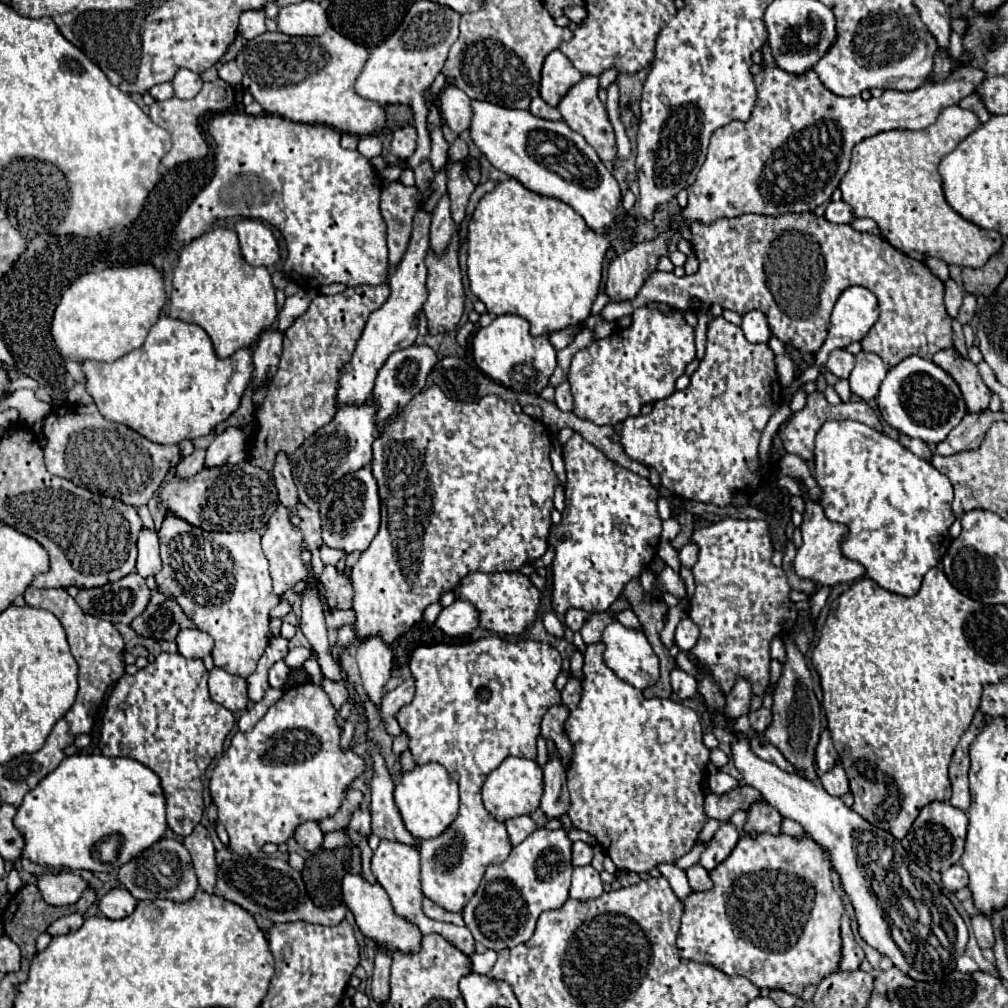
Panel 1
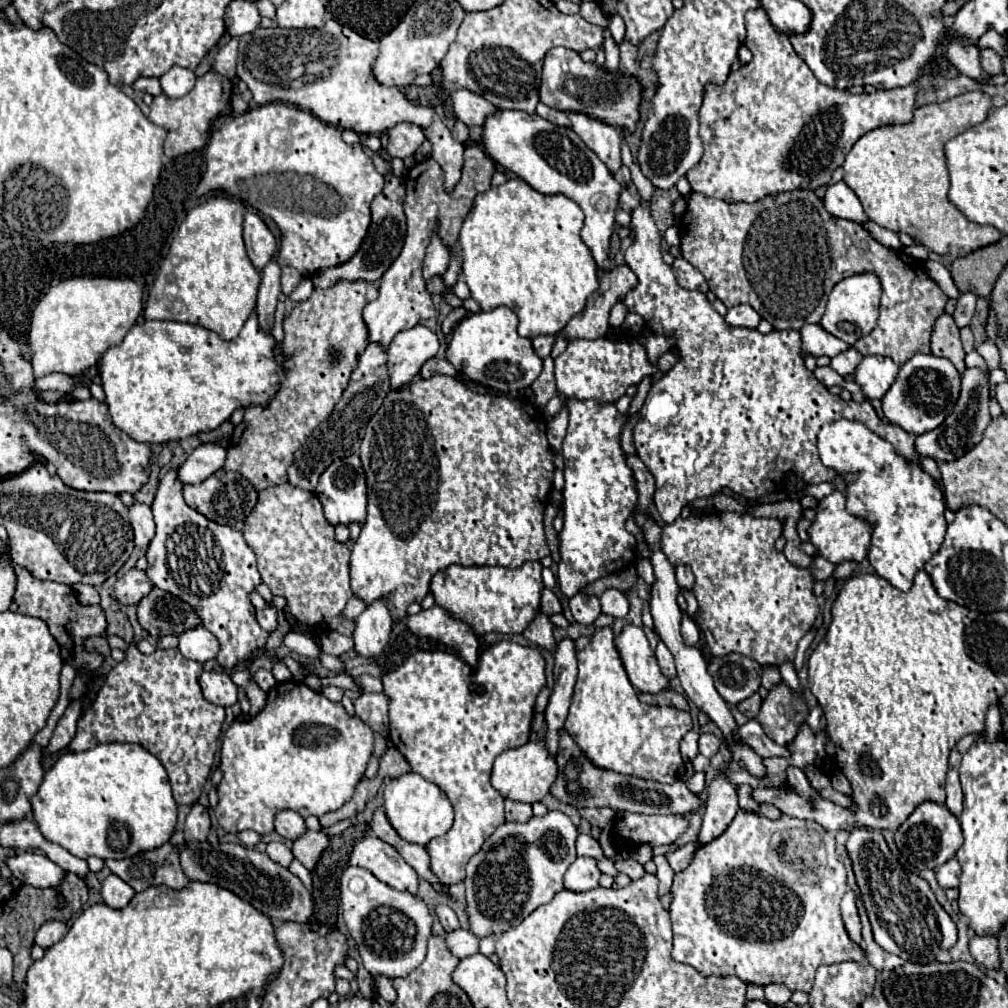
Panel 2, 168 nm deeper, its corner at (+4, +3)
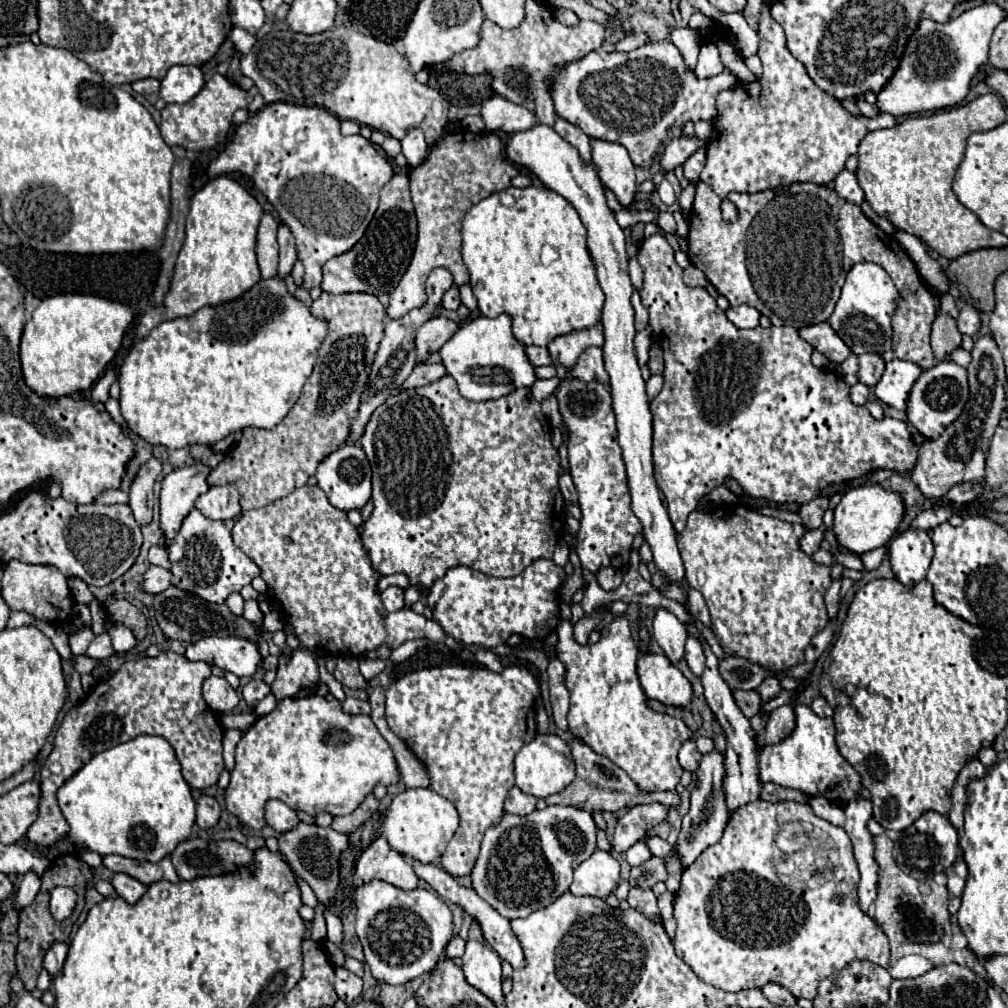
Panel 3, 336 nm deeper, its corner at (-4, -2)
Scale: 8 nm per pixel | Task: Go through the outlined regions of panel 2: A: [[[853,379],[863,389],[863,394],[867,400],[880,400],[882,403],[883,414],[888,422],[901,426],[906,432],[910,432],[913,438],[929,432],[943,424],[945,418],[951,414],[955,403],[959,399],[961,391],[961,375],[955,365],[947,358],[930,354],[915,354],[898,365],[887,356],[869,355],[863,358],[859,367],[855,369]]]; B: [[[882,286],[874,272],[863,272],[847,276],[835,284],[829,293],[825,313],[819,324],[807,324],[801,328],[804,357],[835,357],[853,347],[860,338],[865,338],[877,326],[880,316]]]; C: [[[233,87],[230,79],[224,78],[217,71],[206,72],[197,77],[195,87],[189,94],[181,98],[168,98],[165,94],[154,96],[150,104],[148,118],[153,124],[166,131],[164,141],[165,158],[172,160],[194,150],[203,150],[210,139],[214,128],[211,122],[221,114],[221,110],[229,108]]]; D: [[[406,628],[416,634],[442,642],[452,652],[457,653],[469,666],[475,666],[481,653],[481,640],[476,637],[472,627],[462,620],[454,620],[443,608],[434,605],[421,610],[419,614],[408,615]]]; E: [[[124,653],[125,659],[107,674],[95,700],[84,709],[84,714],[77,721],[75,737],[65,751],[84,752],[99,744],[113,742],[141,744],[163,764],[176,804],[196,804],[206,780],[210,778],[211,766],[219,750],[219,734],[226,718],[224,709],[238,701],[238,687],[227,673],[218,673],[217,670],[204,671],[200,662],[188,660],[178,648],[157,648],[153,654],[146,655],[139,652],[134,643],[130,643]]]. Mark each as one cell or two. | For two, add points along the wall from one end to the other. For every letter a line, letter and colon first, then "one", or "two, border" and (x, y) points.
A: two, border (900, 365), (894, 380), (883, 394), (881, 400)
B: two, border (820, 322), (828, 332), (839, 337), (849, 346)
C: one
D: one
E: two, border (204, 671), (198, 678), (202, 695), (212, 703), (224, 708)

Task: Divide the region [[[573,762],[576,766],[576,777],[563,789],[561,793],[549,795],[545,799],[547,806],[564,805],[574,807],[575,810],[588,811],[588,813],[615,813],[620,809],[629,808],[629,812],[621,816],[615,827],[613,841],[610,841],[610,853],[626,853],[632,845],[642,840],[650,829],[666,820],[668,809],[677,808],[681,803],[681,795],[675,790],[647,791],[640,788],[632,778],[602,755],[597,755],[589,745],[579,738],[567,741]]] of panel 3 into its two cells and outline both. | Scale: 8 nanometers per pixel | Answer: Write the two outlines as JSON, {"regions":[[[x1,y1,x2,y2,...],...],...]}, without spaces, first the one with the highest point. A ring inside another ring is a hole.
{"regions":[[[579,738,567,741,567,746,569,747,573,762,575,762,576,777,561,793,549,795,549,797,545,799,547,806,570,806,574,807,575,810,588,811,588,813,591,814,596,811,597,813,603,813,604,811,615,813,626,807,632,809,637,806,650,805,650,803,659,803,667,809,679,807,681,795,679,795,677,791,643,790,621,767,615,765,615,763,611,762,607,757,597,755,589,745,585,744,585,742]],[[650,803,629,809,615,827,610,853,626,853,632,845,642,840,650,829,666,820,668,809,659,803]]]}

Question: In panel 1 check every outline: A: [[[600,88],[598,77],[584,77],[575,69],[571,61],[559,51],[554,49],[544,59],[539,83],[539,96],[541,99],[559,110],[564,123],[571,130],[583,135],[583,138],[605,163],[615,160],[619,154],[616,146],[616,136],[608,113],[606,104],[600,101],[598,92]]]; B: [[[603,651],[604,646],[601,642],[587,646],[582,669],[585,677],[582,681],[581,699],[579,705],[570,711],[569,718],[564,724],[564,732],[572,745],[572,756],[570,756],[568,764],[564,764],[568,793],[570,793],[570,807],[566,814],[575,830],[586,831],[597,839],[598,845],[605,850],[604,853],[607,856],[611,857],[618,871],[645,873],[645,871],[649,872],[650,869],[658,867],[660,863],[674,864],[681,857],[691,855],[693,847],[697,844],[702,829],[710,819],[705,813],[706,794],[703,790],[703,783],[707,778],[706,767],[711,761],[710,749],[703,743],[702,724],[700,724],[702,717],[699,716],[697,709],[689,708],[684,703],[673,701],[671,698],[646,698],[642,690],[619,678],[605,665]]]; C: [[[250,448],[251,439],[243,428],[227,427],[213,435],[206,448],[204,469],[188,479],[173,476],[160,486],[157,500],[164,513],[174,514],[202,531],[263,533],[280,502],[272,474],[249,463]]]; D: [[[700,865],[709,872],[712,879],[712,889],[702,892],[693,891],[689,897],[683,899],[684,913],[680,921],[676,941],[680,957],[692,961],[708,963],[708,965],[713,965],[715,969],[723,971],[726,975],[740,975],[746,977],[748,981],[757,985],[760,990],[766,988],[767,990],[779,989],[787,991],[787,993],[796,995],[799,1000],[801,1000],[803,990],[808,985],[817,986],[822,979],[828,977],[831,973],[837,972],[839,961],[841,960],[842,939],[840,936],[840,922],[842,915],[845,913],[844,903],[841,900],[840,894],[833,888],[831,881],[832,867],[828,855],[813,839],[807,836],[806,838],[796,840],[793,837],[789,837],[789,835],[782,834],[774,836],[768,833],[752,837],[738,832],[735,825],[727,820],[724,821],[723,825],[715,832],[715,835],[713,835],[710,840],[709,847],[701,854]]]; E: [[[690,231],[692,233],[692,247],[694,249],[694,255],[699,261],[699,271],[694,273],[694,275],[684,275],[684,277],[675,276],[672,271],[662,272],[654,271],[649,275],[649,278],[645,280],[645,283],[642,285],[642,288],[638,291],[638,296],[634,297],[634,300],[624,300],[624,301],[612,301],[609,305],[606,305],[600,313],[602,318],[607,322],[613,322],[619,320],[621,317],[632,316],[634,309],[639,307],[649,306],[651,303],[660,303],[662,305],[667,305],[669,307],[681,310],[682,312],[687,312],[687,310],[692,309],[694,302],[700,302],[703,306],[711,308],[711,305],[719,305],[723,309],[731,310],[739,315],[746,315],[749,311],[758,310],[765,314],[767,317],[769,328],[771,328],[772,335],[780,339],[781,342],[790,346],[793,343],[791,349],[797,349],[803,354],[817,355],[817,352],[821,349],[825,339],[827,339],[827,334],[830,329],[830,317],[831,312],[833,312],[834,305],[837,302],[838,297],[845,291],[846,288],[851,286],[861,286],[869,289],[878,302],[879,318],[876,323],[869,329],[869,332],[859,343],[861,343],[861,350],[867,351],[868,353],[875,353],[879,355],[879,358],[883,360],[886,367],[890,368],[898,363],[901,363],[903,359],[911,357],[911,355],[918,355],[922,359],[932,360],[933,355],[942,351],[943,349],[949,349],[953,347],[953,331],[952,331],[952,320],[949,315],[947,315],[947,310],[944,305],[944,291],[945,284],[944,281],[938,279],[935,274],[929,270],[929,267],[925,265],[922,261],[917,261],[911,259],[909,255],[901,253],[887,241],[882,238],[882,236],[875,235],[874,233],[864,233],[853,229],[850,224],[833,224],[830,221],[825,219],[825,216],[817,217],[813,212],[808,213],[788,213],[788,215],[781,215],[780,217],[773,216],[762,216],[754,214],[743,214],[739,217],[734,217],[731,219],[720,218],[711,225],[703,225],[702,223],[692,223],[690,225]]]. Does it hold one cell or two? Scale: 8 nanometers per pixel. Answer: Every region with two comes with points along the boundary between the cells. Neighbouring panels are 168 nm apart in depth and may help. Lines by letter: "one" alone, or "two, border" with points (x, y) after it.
A: two, border (582, 78), (566, 91), (556, 106)
B: one
C: two, border (247, 460), (242, 460), (236, 464), (227, 463), (219, 466), (204, 467)
D: two, border (741, 834), (727, 856), (709, 872)
E: one

